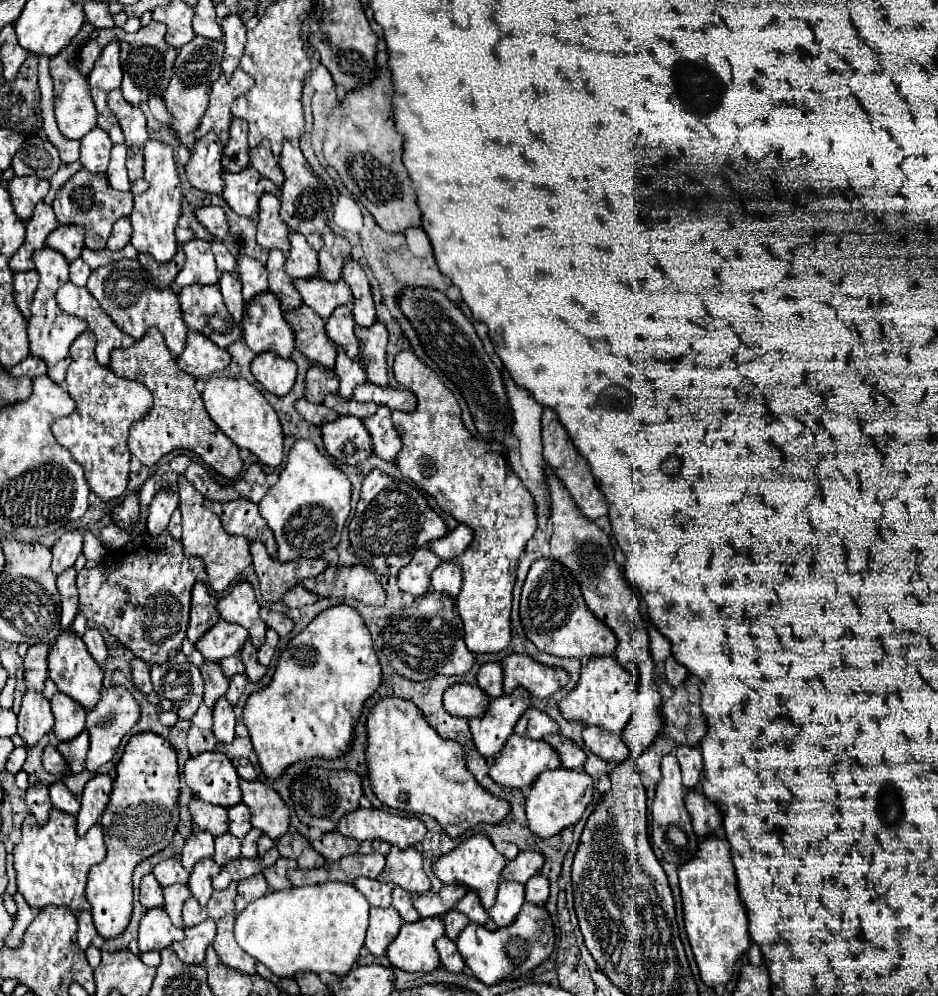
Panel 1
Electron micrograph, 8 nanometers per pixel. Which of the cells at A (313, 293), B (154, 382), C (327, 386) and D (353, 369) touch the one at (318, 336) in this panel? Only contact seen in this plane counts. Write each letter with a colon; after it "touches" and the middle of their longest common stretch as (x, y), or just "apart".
A: touches (314, 311)
B: apart
C: touches (323, 366)
D: touches (335, 359)

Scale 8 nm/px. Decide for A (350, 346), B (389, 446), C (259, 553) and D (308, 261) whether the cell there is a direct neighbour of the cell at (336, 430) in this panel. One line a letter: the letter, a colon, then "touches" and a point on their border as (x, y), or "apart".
A: apart
B: touches (369, 434)
C: apart
D: apart

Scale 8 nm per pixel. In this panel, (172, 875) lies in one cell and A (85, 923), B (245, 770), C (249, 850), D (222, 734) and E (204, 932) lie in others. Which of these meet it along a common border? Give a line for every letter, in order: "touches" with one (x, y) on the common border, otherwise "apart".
A: apart
B: apart
C: apart
D: apart
E: apart

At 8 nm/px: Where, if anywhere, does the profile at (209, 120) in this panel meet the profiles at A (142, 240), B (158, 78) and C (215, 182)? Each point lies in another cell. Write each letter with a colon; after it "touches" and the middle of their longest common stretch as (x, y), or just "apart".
A: apart
B: apart
C: touches (217, 136)

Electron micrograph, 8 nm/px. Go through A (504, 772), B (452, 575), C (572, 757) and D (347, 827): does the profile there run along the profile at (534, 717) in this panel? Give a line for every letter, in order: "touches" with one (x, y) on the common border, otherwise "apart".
A: touches (527, 737)
B: apart
C: touches (549, 734)
D: apart

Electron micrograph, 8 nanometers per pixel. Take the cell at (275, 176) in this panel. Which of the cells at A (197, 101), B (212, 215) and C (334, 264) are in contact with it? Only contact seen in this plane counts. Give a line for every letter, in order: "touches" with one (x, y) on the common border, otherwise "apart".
A: apart
B: apart
C: apart

